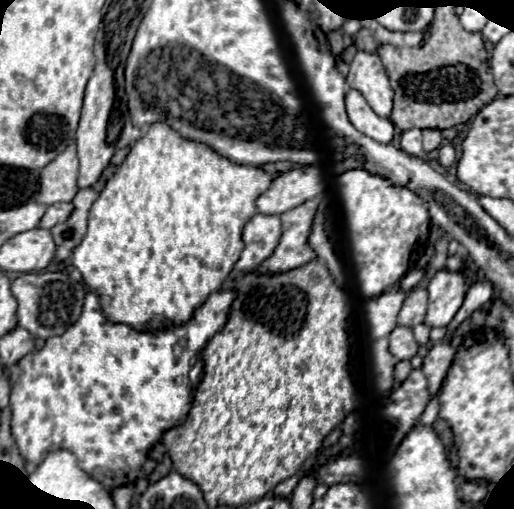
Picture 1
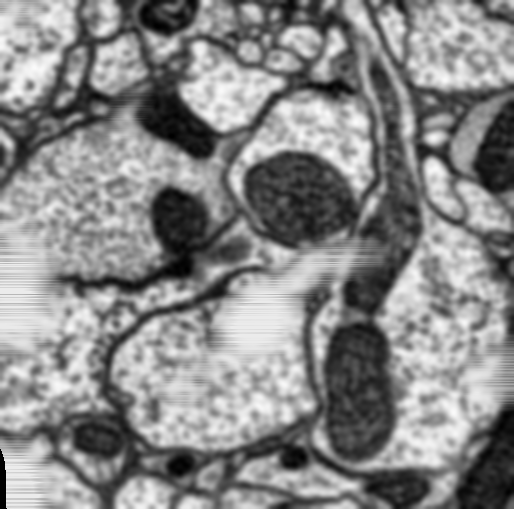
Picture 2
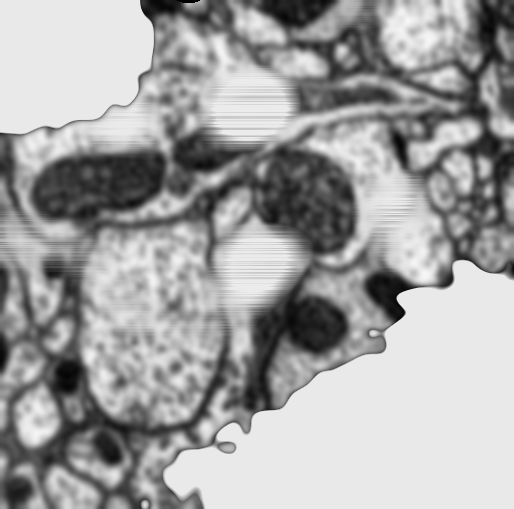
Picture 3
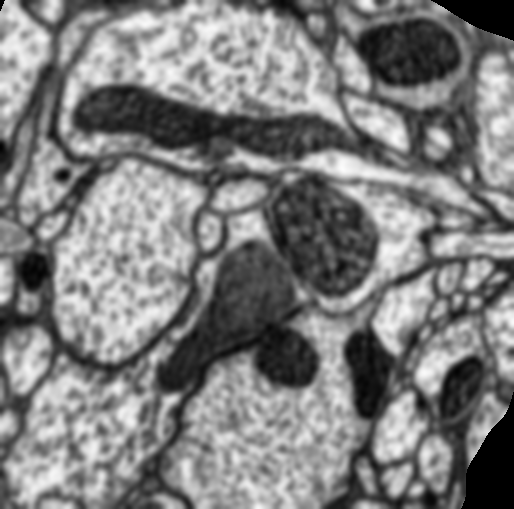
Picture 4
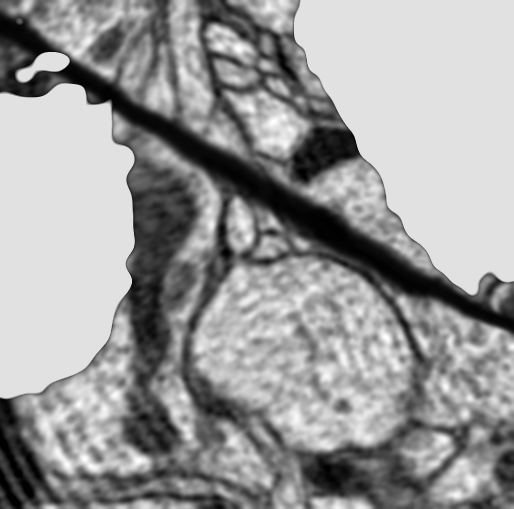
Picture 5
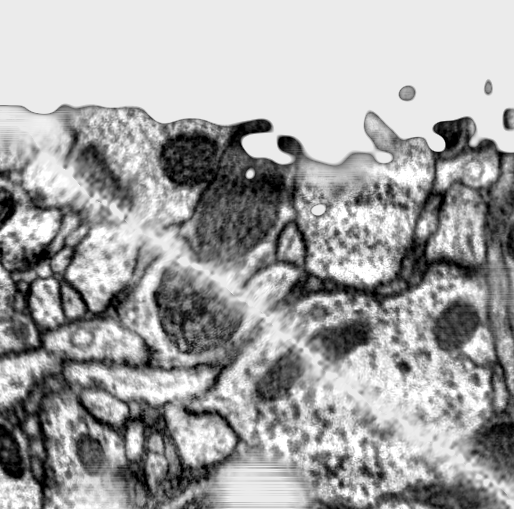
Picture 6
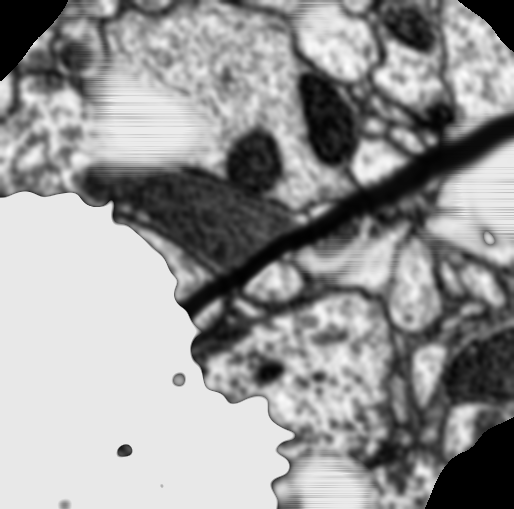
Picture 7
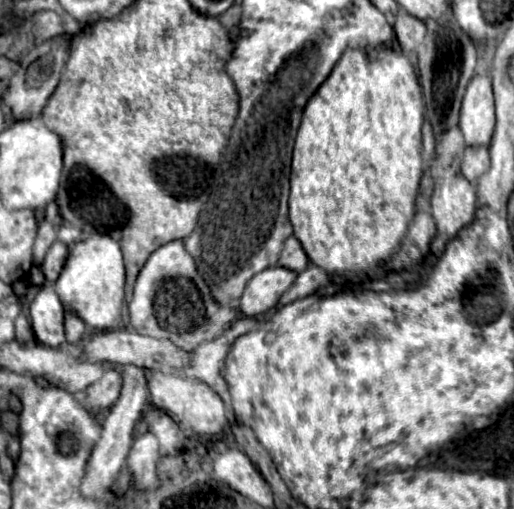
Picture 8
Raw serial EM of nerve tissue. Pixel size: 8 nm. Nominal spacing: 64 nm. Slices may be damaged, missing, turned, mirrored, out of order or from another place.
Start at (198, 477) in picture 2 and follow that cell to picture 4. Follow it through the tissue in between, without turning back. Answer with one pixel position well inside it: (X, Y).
(48, 226)

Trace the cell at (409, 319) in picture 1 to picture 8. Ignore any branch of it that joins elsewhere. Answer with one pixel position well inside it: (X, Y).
(76, 329)

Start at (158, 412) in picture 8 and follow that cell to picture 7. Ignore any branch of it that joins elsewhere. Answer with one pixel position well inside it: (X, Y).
(448, 280)

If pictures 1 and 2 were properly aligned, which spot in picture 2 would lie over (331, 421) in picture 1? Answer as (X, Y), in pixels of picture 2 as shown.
(101, 134)

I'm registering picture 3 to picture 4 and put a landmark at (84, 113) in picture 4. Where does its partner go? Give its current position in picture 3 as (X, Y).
(41, 210)

